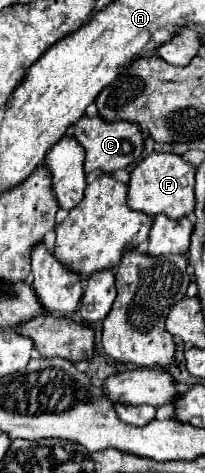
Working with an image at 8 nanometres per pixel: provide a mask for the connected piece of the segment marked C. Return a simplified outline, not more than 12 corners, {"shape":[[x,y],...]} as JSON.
{"shape":[[82,117],[70,135],[86,173],[114,173],[144,151],[140,127]]}

